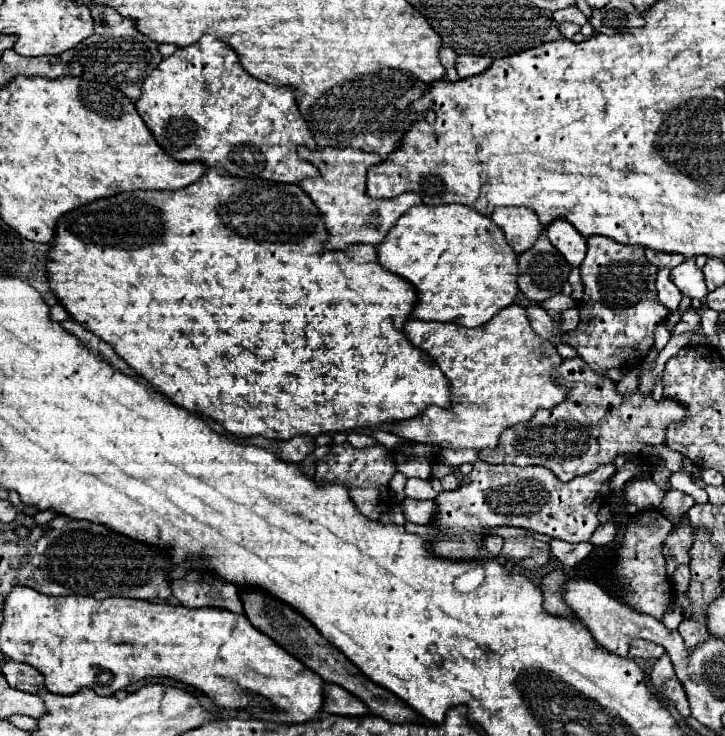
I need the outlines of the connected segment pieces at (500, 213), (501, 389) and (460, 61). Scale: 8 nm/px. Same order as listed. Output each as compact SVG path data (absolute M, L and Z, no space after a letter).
M497 208L491 216L493 224L501 228L507 244L515 254L521 254L533 246L537 236L541 234L541 224L537 222L537 214L527 208Z
M519 304L503 308L479 328L407 320L403 330L415 348L437 362L449 380L453 404L451 408L429 406L415 418L391 424L391 434L399 438L451 450L493 448L501 430L527 422L539 408L551 408L565 400L567 390L553 384L551 378L551 370L561 364L561 356L549 340L533 332L527 312Z
M457 56L455 70L457 70L459 78L469 78L469 76L485 72L491 62L493 60L485 58L485 56Z

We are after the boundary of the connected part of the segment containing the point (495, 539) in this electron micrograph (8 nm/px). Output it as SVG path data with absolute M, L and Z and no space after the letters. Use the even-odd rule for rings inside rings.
M487 536L487 538L483 540L483 544L485 544L485 550L487 550L491 556L499 556L501 546L503 546L503 538L501 538L501 536Z

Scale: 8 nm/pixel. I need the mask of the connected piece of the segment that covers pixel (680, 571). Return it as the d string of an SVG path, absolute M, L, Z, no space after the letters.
M681 564L681 566L673 572L673 584L675 584L675 590L677 590L677 592L687 592L687 588L689 588L689 580L691 580L689 566Z

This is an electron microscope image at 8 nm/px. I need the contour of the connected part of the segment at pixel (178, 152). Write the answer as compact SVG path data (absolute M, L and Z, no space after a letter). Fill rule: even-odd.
M203 36L199 42L179 48L173 56L163 58L143 82L135 108L157 144L177 162L201 162L233 176L263 178L283 184L297 184L319 174L313 164L301 160L297 154L299 146L315 146L315 142L295 104L295 90L253 78L241 68L233 48L213 36Z

